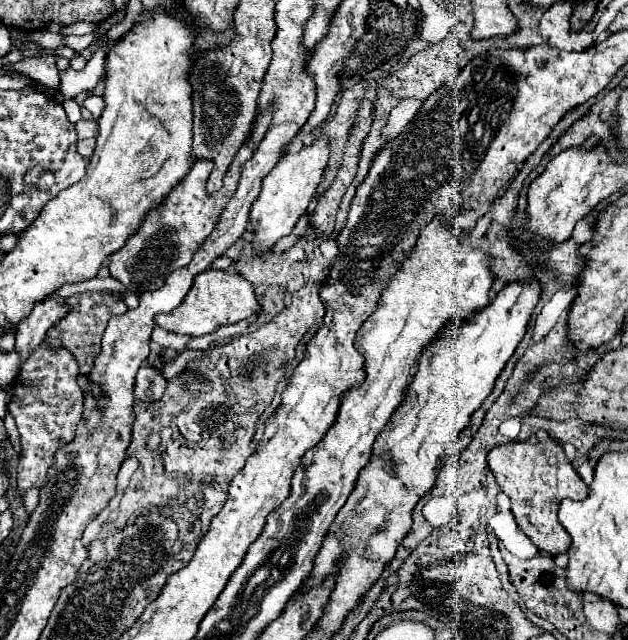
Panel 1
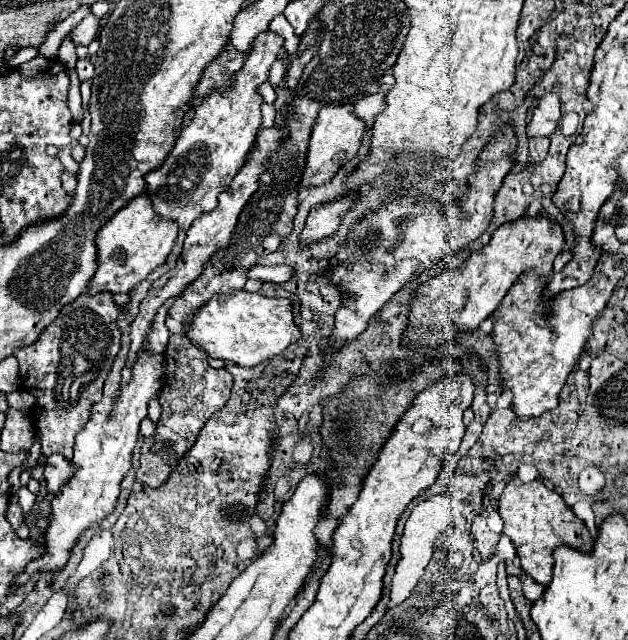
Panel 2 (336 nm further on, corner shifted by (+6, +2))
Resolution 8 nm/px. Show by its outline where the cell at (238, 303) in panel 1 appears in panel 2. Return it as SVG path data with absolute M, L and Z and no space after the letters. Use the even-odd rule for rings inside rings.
M237 290L233 294L217 294L207 306L201 306L189 322L185 322L189 340L211 358L235 362L239 366L255 366L263 360L281 354L299 338L299 328L293 324L289 298L267 298L259 292Z

